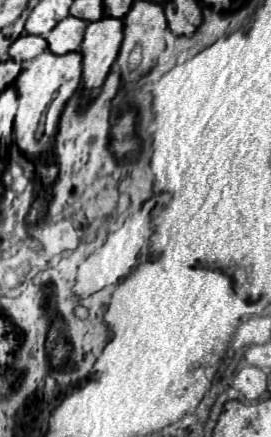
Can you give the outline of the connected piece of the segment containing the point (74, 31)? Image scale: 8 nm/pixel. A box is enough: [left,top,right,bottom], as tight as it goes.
[45,16,87,56]

